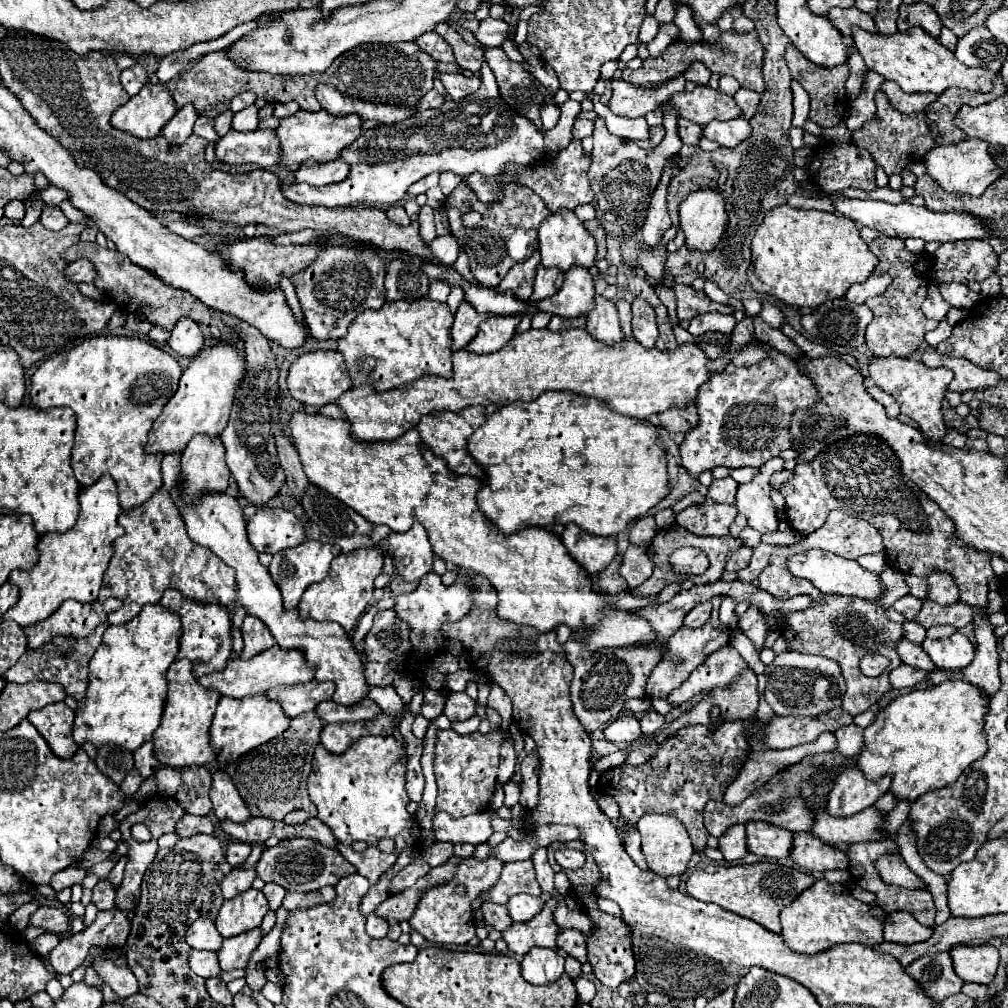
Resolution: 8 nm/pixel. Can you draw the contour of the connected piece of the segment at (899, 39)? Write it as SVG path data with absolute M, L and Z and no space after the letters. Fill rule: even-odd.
M911 27L905 33L895 33L889 37L881 37L879 33L867 33L863 29L853 29L855 49L865 59L865 65L871 71L877 71L885 79L895 81L905 93L943 93L949 87L963 87L979 93L991 93L995 73L983 67L967 67L955 59L955 55L941 45L939 39L931 37L919 27Z

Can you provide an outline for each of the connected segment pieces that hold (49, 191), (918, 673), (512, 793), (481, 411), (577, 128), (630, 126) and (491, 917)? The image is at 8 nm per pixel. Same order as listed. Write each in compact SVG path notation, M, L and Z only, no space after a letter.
M49 186L41 193L41 199L43 199L47 205L59 205L61 201L67 200L67 193L61 191L61 189L55 189L55 187Z
M899 665L897 669L893 669L893 673L889 675L889 679L891 679L893 689L911 689L917 683L921 683L925 679L925 675L927 673L921 671L921 669L913 669L913 667L907 667L907 665Z
M509 781L503 789L505 789L505 803L503 803L505 807L513 807L515 803L519 803L519 787L515 783Z
M465 407L459 413L431 413L425 415L417 429L421 433L421 439L427 447L431 447L431 453L435 457L441 457L447 461L447 467L453 475L471 475L471 477L483 477L481 467L473 461L473 457L467 451L467 439L485 423L485 407Z
M577 119L573 125L573 139L585 139L593 135L593 121Z
M589 95L587 99L593 101L593 111L597 113L597 117L605 119L607 129L621 139L645 139L647 137L647 121L643 117L639 119L623 119L617 117L615 113L611 113L607 109L607 105L603 105L595 95Z
M483 903L481 905L481 913L483 913L483 921L487 925L491 925L497 931L505 931L513 921L507 913L505 905L495 905L495 903Z

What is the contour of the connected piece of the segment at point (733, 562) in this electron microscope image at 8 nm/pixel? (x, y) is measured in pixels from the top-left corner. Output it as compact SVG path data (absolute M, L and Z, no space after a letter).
M741 547L741 549L737 549L731 557L729 557L729 561L727 561L727 571L739 571L739 569L745 569L747 565L749 565L749 559L751 559L751 555L753 555L753 549L751 547Z

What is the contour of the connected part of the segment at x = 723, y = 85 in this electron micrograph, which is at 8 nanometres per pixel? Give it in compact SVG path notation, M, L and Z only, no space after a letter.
M721 75L721 79L719 79L719 91L727 93L727 95L735 95L735 93L739 91L739 87L741 87L741 85L739 85L733 77Z

